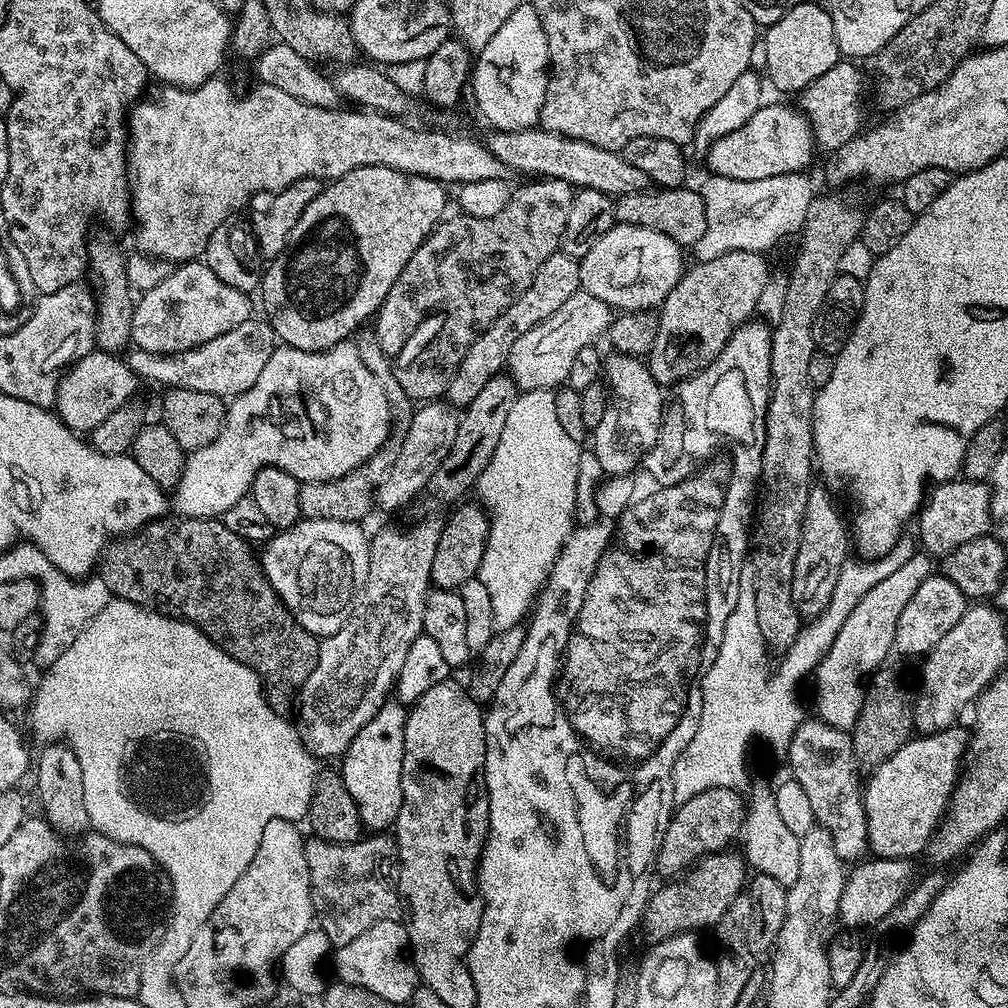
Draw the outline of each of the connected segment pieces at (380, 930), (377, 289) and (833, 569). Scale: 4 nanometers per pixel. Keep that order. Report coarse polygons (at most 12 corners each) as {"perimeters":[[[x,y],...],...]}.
{"perimeters":[[[383,919],[335,949],[335,977],[397,1006],[420,987],[407,925]],[[390,166],[325,183],[265,267],[289,348],[379,312],[445,219],[445,185]],[[823,487],[809,491],[792,600],[822,614],[850,559],[850,528]]]}

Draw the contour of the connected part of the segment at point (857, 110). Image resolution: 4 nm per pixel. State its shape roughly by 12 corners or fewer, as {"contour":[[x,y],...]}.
{"contour":[[830,66],[798,94],[817,149],[837,152],[862,131],[866,76]]}

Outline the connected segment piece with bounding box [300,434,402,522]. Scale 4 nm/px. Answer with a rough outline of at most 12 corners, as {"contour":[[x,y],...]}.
{"contour":[[388,441],[365,464],[330,482],[301,483],[309,520],[360,522],[400,456]]}

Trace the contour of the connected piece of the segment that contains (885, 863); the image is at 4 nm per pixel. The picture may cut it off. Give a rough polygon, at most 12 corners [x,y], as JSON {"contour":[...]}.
{"contour":[[864,858],[847,873],[838,920],[871,929],[904,902],[911,859]]}

